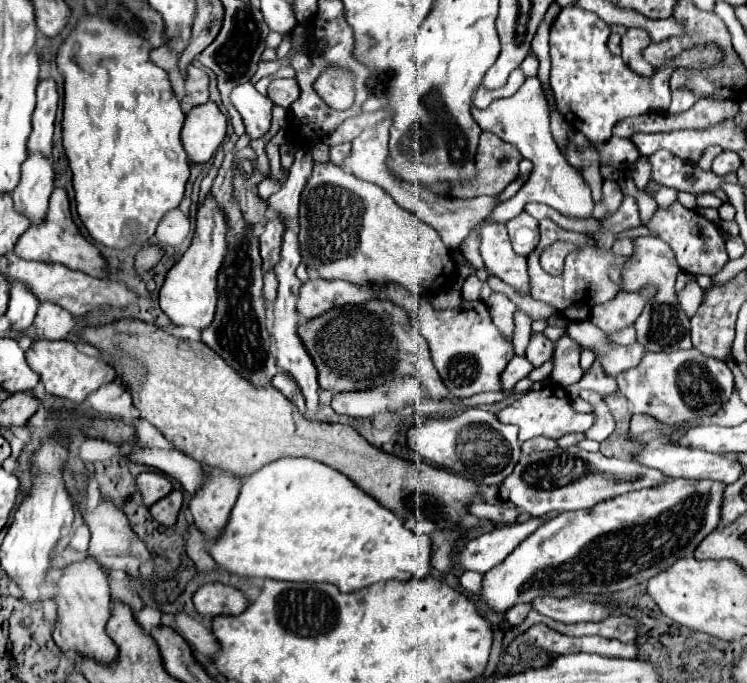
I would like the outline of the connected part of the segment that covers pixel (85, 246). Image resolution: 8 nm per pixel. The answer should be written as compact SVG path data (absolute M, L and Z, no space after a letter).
M55 188L53 194L51 194L51 200L49 200L49 210L47 210L47 216L45 220L41 220L39 224L27 228L17 244L15 244L15 250L13 250L17 256L21 256L23 260L39 260L39 262L57 262L57 264L63 264L71 270L81 270L89 276L107 276L107 266L105 266L105 260L101 258L99 250L93 248L91 242L87 242L79 228L75 226L73 218L71 218L71 210L69 210L69 198L67 198L67 192L63 188Z

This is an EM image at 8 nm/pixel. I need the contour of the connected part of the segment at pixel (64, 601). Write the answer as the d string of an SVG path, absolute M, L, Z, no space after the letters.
M89 558L85 562L67 566L57 582L55 602L59 604L59 624L53 632L53 640L59 650L63 654L73 652L75 656L87 656L89 660L97 660L99 664L115 664L117 646L105 632L105 624L109 622L113 612L113 602L103 570Z

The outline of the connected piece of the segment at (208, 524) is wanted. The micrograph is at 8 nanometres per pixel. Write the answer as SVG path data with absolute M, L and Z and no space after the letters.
M213 476L211 484L197 492L189 504L193 524L197 530L205 534L205 540L213 544L225 532L225 526L231 516L231 508L235 506L239 496L239 478L235 476Z

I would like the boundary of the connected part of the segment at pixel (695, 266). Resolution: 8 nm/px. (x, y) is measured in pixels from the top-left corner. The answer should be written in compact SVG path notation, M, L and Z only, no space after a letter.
M679 202L671 204L669 208L657 208L657 212L649 220L647 228L651 232L655 232L661 240L665 240L673 248L681 270L685 270L689 274L717 276L723 270L723 266L729 262L723 232L713 222L705 220L695 210L689 210L689 208L681 206Z

